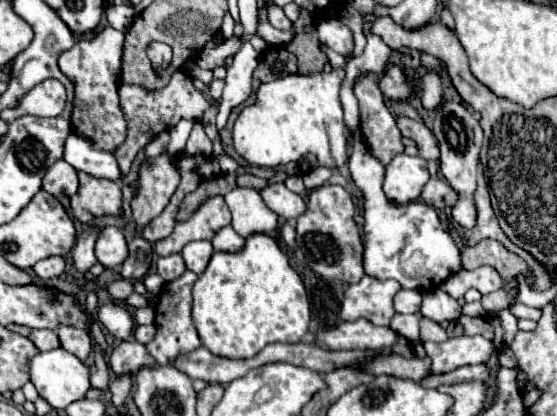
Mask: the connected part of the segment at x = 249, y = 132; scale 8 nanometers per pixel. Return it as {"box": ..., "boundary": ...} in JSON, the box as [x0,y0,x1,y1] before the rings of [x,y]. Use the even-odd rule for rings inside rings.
{"box":[235,70,347,168],"boundary":[[[333,70],[329,74],[317,72],[311,76],[291,74],[283,80],[261,84],[261,88],[257,90],[257,102],[243,108],[235,122],[235,150],[249,164],[267,168],[289,164],[309,152],[317,156],[321,166],[343,166],[347,162],[347,130],[343,124],[343,110],[339,102],[343,76],[345,70]],[[325,142],[329,144],[329,154],[325,152]]]}

